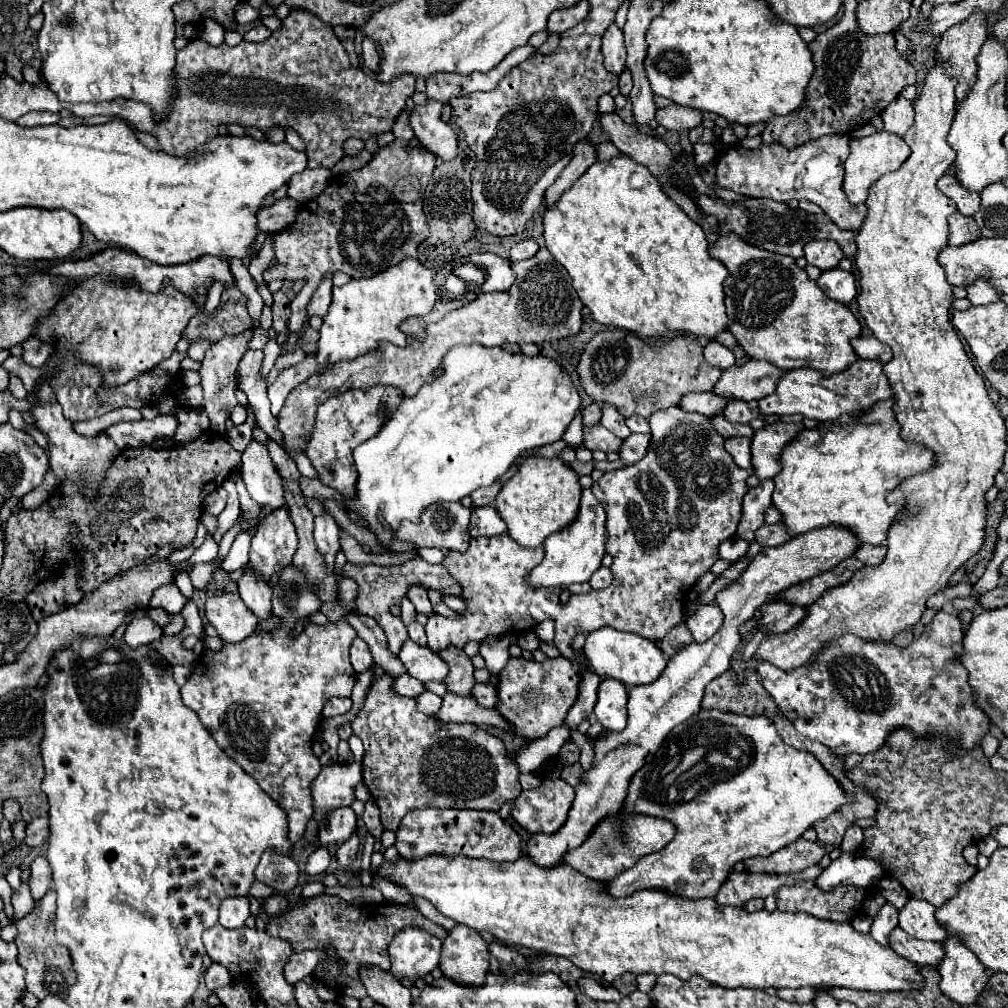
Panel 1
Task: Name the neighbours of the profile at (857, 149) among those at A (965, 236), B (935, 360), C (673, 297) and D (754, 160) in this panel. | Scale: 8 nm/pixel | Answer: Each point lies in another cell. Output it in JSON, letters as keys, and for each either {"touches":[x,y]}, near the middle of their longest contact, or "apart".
{"A":"apart","B":{"touches":[893,171]},"C":"apart","D":{"touches":[843,178]}}

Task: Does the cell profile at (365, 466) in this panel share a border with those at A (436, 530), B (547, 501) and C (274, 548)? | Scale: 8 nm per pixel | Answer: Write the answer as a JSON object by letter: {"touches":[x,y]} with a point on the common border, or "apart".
{"A":{"touches":[421,513]},"B":{"touches":[522,456]},"C":"apart"}

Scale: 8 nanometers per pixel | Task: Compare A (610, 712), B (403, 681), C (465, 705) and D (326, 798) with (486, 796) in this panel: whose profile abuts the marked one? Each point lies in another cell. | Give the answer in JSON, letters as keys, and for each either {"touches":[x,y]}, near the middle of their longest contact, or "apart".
{"A":"apart","B":{"touches":[401,693]},"C":{"touches":[455,722]},"D":{"touches":[361,771]}}

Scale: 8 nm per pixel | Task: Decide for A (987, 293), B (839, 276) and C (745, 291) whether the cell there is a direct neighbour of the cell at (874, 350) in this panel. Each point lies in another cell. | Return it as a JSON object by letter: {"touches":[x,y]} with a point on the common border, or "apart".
{"A":"apart","B":"apart","C":{"touches":[852,346]}}

